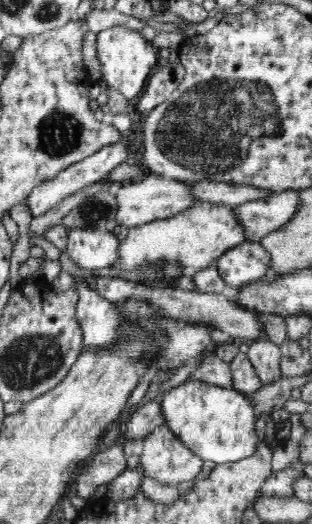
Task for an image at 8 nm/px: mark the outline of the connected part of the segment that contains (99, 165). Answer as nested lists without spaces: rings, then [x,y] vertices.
[[[129,132],[122,133],[121,140],[119,140],[119,142],[115,142],[115,144],[109,144],[109,146],[101,148],[99,152],[95,152],[95,154],[87,156],[87,158],[81,160],[81,162],[71,164],[71,166],[65,168],[65,170],[61,171],[57,176],[47,180],[40,186],[33,188],[33,191],[27,198],[27,203],[29,203],[27,204],[27,207],[29,207],[31,215],[33,215],[33,217],[42,216],[45,212],[51,210],[53,206],[56,206],[61,202],[61,200],[67,198],[67,196],[73,195],[79,190],[101,181],[102,178],[113,171],[113,168],[125,162],[126,158],[129,157],[127,153],[127,142],[129,140],[126,139],[128,135]]]

